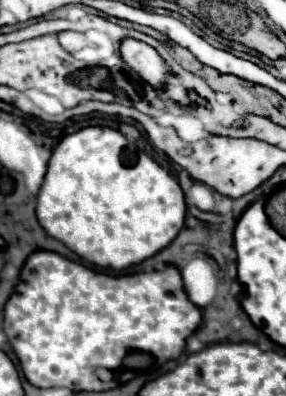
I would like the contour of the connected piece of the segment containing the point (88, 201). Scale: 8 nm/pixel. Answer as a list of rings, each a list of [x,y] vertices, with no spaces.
[[[89,126],[65,136],[49,160],[45,182],[37,194],[37,220],[45,232],[61,240],[87,262],[123,270],[151,258],[171,244],[185,222],[185,197],[179,182],[151,156],[137,150],[119,130]]]

